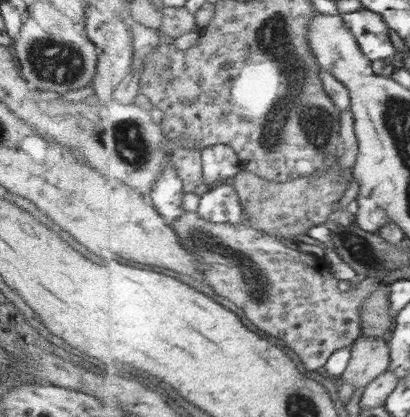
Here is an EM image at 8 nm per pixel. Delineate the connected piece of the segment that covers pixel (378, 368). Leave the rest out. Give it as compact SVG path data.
M362 336L353 347L353 357L343 374L346 384L367 388L379 376L389 371L393 349L388 338Z

